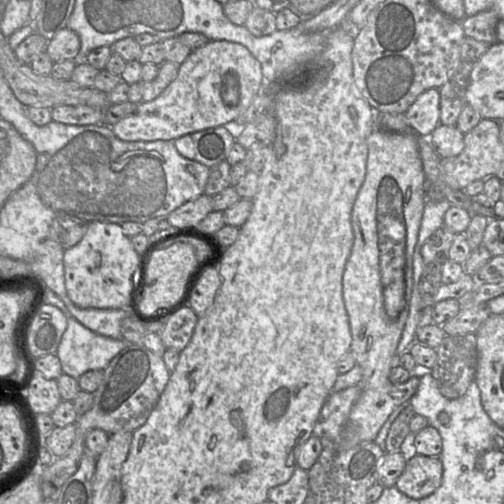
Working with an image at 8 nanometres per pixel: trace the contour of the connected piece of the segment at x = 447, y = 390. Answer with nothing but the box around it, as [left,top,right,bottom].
[430,333,478,399]

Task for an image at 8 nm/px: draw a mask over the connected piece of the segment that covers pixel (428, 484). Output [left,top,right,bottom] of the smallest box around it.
[395,455,442,499]

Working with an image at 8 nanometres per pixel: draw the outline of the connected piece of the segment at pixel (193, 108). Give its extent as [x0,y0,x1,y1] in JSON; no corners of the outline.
[111,41,263,141]

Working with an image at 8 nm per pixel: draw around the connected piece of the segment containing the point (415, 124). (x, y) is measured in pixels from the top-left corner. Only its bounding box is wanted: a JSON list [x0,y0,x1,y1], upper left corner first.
[405,88,440,138]

